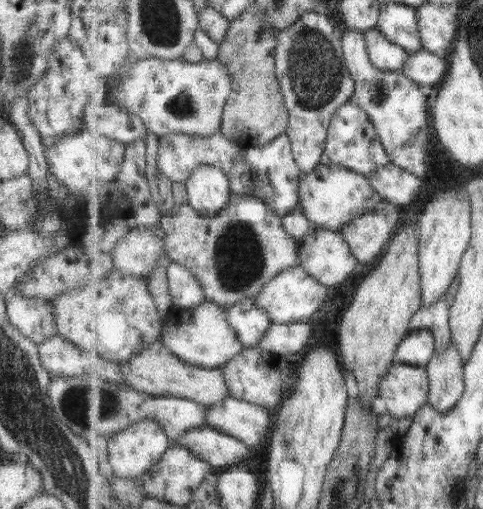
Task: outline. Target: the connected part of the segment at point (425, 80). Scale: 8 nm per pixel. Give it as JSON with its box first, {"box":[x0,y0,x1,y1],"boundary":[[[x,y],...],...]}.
{"box":[403,49,450,87],"boundary":[[[426,49],[411,54],[411,61],[403,70],[408,77],[429,87],[434,84],[443,84],[450,73],[450,62],[447,57],[443,58]]]}

